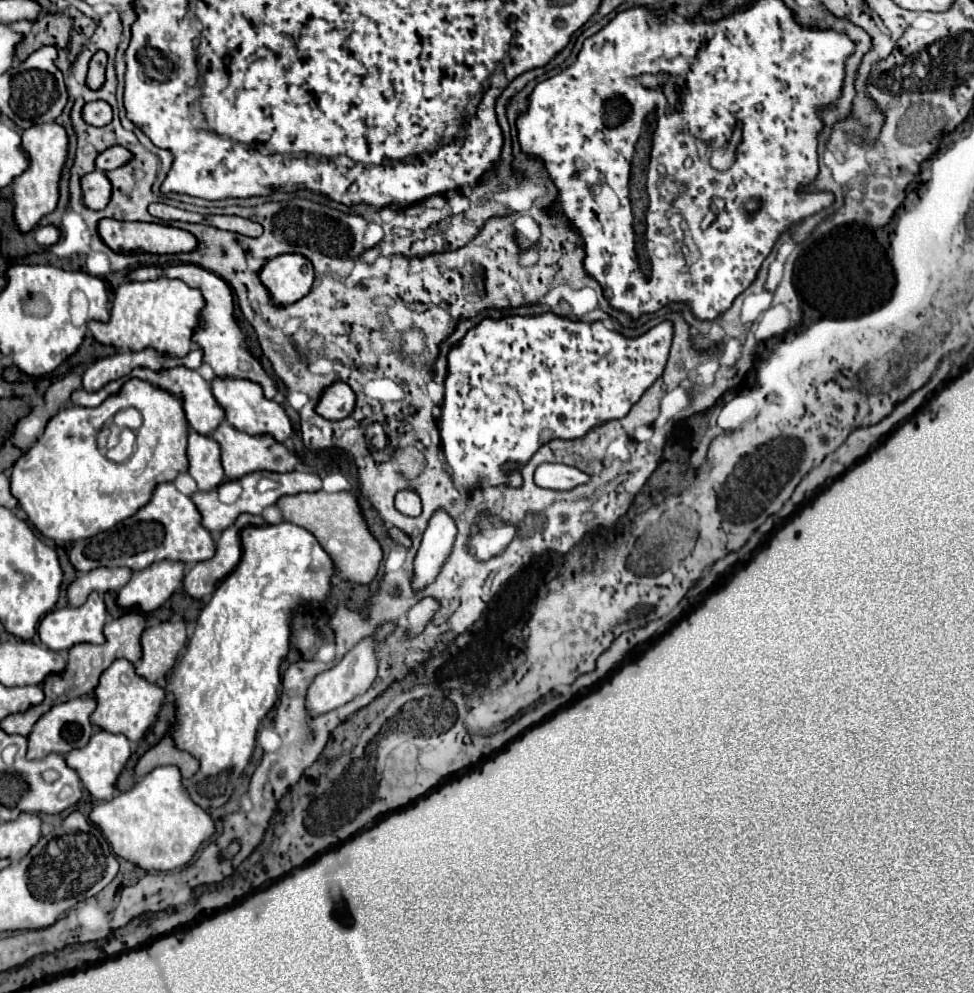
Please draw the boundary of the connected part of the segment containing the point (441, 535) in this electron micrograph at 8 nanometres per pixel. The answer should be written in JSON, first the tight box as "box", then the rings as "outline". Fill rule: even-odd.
{"box":[413,509,457,589],"outline":[[[437,509],[427,525],[419,553],[415,557],[415,579],[413,579],[415,589],[429,585],[437,577],[443,561],[451,553],[455,533],[457,527],[453,517],[445,509]]]}

